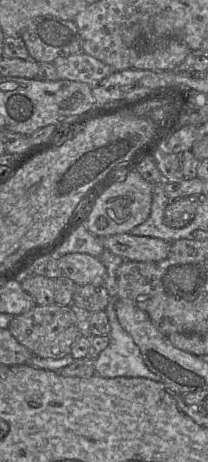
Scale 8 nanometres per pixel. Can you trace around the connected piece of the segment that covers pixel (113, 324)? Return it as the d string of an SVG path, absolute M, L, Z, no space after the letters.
M110 300L105 311L110 323L110 342L95 359L96 374L101 377L144 377L160 381L160 377L151 372L143 361L139 347L118 321L115 302Z

